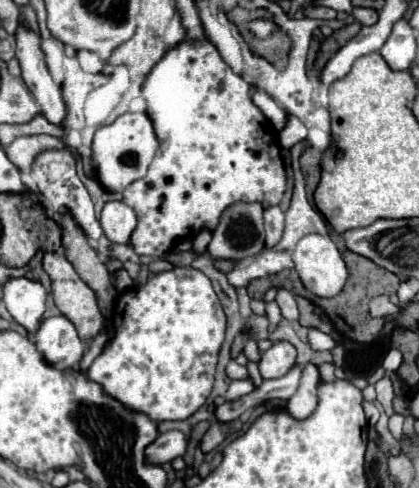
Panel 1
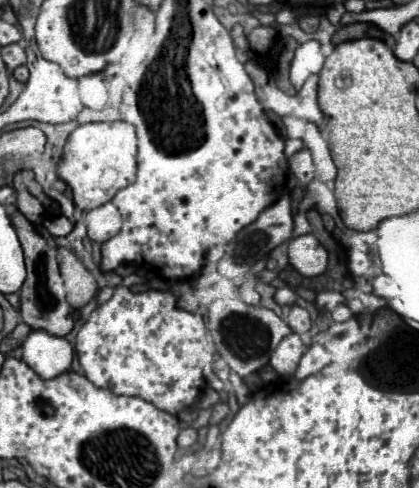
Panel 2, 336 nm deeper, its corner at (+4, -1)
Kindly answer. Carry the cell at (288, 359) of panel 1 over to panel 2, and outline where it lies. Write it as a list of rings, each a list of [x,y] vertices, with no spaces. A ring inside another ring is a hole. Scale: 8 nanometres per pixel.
[[[296,333],[284,337],[284,341],[274,349],[270,355],[270,367],[278,375],[292,375],[296,371],[296,365],[304,353],[304,345]]]

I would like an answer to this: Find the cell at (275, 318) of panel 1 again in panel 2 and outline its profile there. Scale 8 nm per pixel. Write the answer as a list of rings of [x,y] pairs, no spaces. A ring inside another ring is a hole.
[[[282,287],[274,293],[274,301],[278,305],[294,305],[296,303],[296,293],[290,287]]]

